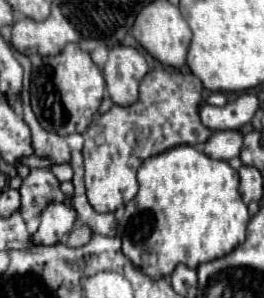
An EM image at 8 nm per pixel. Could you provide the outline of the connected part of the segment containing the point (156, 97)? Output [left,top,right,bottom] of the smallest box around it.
[83,67,213,213]

